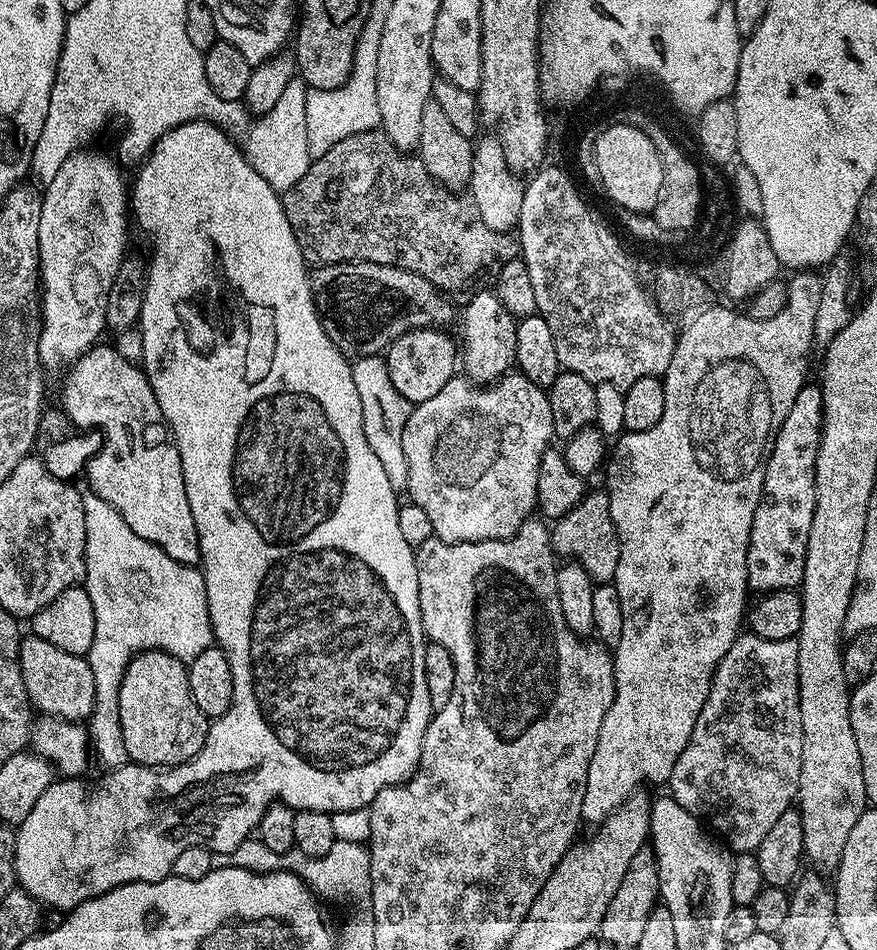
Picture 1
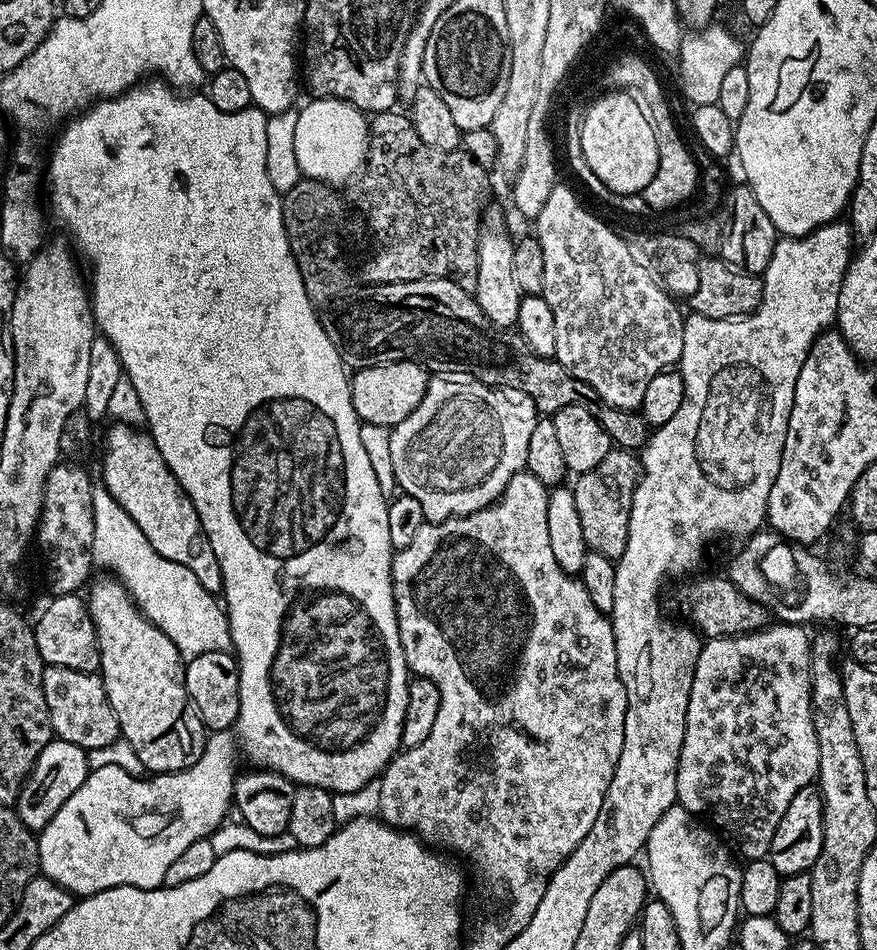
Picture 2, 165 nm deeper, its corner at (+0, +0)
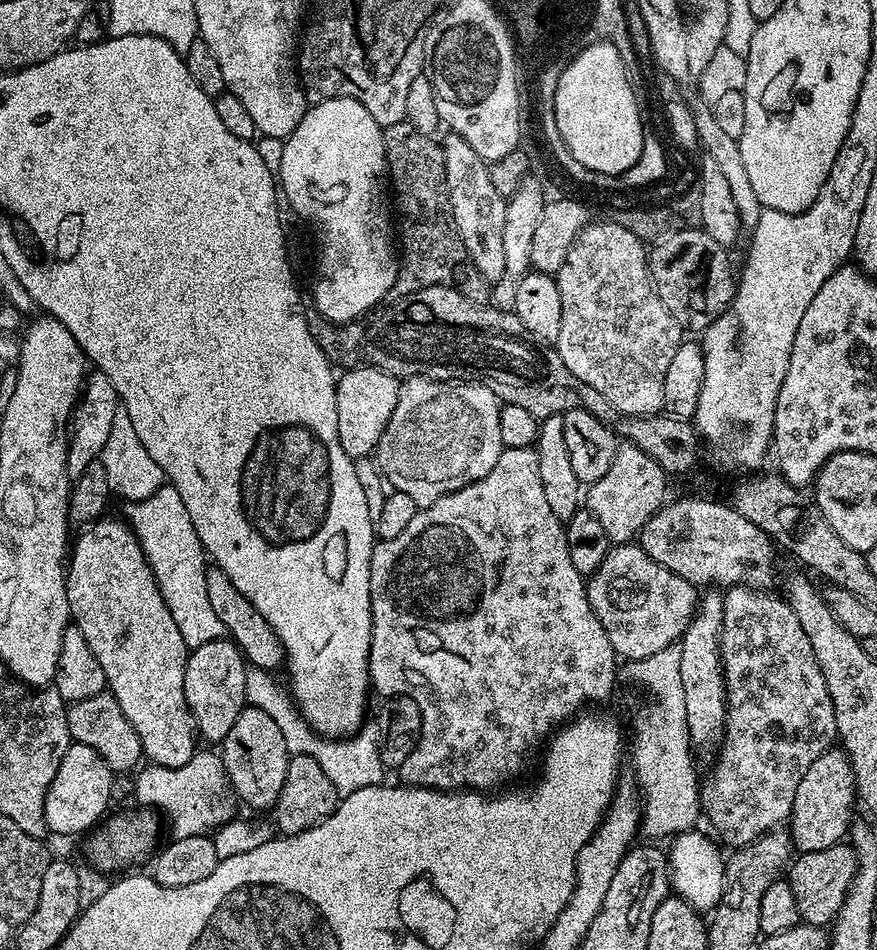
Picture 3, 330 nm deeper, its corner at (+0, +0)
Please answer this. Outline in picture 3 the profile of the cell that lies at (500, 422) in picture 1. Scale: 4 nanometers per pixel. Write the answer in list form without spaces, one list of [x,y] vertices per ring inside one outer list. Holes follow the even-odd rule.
[[[407,377],[374,453],[380,475],[395,491],[410,494],[417,509],[486,478],[505,450],[498,427],[501,407],[486,384]]]

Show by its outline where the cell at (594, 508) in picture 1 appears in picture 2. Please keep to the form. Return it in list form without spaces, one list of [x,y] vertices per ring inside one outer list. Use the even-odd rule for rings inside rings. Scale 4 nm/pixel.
[[[613,447],[612,452],[606,454],[606,458],[602,458],[602,462],[598,462],[598,466],[594,466],[594,470],[586,470],[575,477],[576,484],[573,483],[571,485],[571,490],[574,494],[574,506],[578,508],[578,519],[582,522],[582,534],[586,538],[586,542],[591,551],[597,552],[598,554],[606,554],[606,558],[617,561],[622,554],[622,550],[626,550],[626,538],[630,534],[630,510],[632,509],[632,499],[634,498],[636,481],[640,479],[640,473],[640,461],[635,451],[627,448]]]

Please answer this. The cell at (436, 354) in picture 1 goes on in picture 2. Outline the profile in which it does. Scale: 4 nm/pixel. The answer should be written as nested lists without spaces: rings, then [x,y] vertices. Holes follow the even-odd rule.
[[[399,360],[357,368],[350,380],[354,410],[361,422],[391,430],[398,422],[402,422],[402,418],[406,418],[406,414],[410,414],[410,410],[414,410],[414,406],[418,406],[418,402],[422,402],[429,379],[428,369],[418,360]]]

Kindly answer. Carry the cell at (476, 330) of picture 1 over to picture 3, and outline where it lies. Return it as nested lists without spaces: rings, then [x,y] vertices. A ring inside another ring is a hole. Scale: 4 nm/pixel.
[[[448,134],[442,140],[444,150],[444,184],[448,187],[448,207],[450,219],[459,235],[460,241],[468,252],[474,266],[485,280],[495,282],[505,279],[506,254],[502,247],[502,226],[506,222],[506,206],[508,201],[498,190],[494,190],[494,182],[490,182],[488,164],[474,154],[474,146],[466,142],[466,138]]]

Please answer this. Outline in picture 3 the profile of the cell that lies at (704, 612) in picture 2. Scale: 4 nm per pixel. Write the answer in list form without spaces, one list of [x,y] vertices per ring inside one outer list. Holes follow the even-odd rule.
[[[636,542],[612,544],[602,566],[586,583],[588,601],[610,638],[610,646],[625,660],[649,658],[679,641],[696,613],[697,585],[654,562]]]

